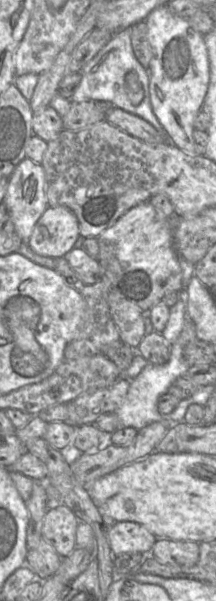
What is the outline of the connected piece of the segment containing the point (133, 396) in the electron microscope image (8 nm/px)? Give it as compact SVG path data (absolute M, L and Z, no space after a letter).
M186 305L185 323L184 323L184 326L183 326L182 331L180 332L178 338L170 346L169 360L165 364L162 364L162 365L155 365L155 364L148 363L144 367L144 369L140 372L140 374L130 381L130 387L127 392L127 395L126 395L124 401L121 403L121 405L115 411L115 413L119 419L119 427L121 427L121 428L133 427L137 430L140 430L153 422L158 422L158 421L163 421L163 420L168 422L166 417L161 415L160 412L158 411L158 407L157 407L158 398L161 395L168 393L168 389L169 389L170 385L177 378L183 377L186 374L187 370L191 367L190 364L185 359L184 349L189 343L194 341L195 338L196 338L195 325L187 313L187 305Z

